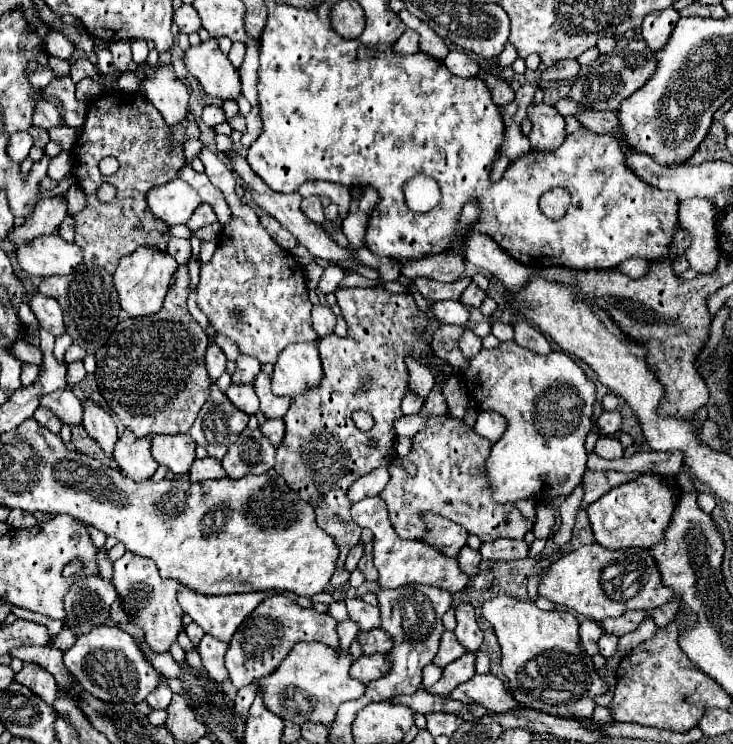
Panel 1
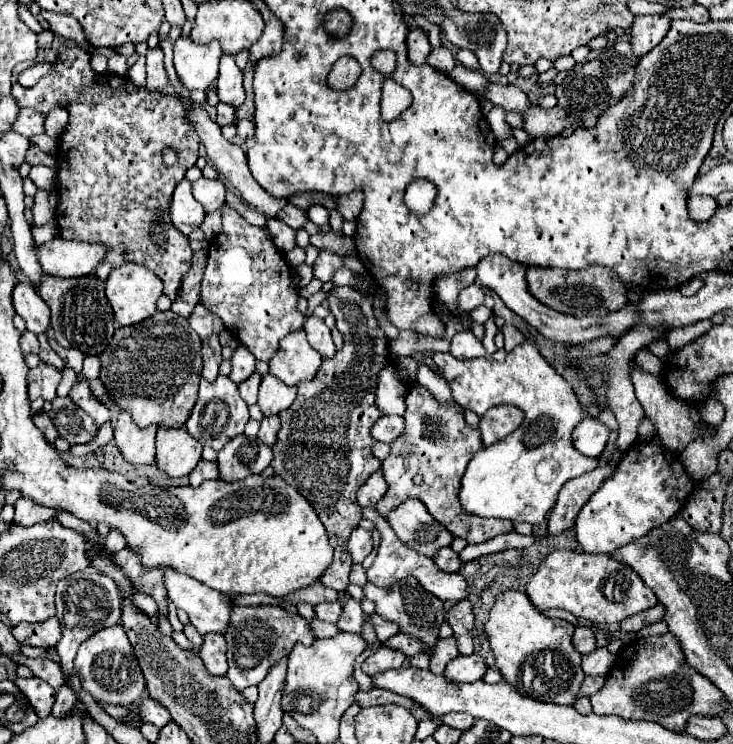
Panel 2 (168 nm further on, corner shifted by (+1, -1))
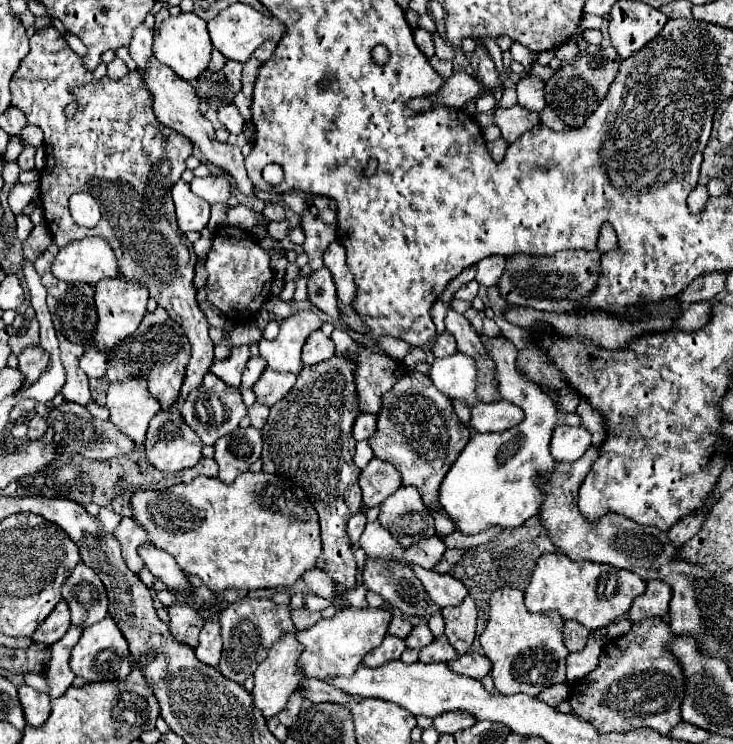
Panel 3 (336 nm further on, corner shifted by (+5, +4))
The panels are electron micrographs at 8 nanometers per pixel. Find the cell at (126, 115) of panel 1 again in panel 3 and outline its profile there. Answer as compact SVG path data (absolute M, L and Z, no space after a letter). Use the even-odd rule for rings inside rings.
M53 26L39 28L29 44L31 50L11 80L11 104L25 114L27 124L43 130L47 160L41 172L39 196L47 228L59 248L87 236L105 238L119 260L123 278L147 286L149 296L185 330L191 344L191 358L179 402L173 406L177 408L199 386L213 364L209 324L195 300L193 268L197 256L193 244L177 226L171 200L171 188L181 178L193 144L187 136L157 122L151 108L153 98L143 86L139 72L131 70L121 80L109 80L105 76L105 80L95 82L91 72L83 68L81 58ZM71 102L77 104L77 112L73 118L65 118L63 110ZM75 192L87 192L97 200L101 208L97 226L83 228L73 222L69 198Z

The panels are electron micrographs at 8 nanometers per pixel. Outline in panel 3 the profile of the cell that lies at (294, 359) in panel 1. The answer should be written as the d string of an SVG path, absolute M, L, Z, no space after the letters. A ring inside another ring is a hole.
M295 312L287 316L275 340L261 340L259 352L267 360L269 368L275 372L293 372L299 374L303 368L301 348L307 336L319 330L323 320L315 312Z

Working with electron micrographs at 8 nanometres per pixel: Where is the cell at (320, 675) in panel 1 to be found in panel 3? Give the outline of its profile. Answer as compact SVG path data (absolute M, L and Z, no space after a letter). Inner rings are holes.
M345 606L329 620L321 618L311 628L297 632L297 640L305 646L299 658L299 666L303 668L307 678L325 680L329 676L351 676L355 668L361 664L363 656L383 642L391 618L393 614L389 610L369 608L369 606L367 608Z

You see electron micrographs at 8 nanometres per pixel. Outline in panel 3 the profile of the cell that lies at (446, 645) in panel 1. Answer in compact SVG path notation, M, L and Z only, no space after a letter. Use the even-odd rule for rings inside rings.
M445 636L435 638L427 648L421 648L419 652L419 660L425 664L431 662L451 662L457 658L457 652L453 650L453 646L447 642Z

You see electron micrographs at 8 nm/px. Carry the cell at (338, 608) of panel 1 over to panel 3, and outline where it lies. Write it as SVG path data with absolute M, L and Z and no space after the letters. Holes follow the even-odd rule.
M307 594L307 596L305 596L305 608L309 608L311 612L321 612L321 610L327 608L327 606L331 606L331 602L325 600L325 598L319 598L319 596L315 596L315 594Z

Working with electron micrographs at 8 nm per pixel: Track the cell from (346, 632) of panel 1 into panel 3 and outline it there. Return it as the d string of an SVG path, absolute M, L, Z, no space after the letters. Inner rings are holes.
M307 608L291 610L291 620L293 620L293 624L295 624L297 630L305 630L305 628L313 626L319 618L321 618L319 612L311 612L311 610L307 610Z

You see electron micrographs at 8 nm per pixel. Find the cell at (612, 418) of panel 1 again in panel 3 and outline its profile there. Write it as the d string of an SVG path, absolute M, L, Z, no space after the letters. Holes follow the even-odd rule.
M557 424L553 434L551 434L551 456L555 460L561 460L561 462L575 462L575 460L579 460L589 446L591 446L591 434L585 428L581 428L581 426L571 428L571 426L565 426L565 424Z

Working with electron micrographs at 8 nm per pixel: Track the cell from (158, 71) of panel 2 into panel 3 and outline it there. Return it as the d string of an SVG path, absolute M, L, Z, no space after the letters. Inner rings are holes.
M145 24L137 26L135 34L129 42L129 56L137 62L139 68L143 68L147 64L147 60L153 56L151 42L153 42L153 32Z

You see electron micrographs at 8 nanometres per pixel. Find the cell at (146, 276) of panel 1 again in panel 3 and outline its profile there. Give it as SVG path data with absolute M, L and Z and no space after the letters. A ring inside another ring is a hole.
M123 278L99 280L95 286L97 324L95 324L95 334L91 338L93 348L109 354L111 350L115 350L117 344L121 344L125 338L129 338L139 328L139 324L147 312L147 298L149 298L149 292L143 284L127 282Z

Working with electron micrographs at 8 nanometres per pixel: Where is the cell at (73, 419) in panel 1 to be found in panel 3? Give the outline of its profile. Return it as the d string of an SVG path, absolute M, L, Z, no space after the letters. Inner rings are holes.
M63 402L59 408L55 408L49 418L47 418L55 432L61 434L63 442L67 444L67 448L71 452L77 452L89 460L109 460L115 456L123 456L123 454L131 454L131 450L135 450L135 442L131 442L131 438L127 438L123 432L115 430L115 424L111 424L109 420L101 422L97 418L93 418L89 414L87 408L83 408L81 404L75 402Z

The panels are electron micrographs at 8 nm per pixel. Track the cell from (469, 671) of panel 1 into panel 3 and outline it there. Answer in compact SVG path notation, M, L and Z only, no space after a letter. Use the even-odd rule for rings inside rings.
M467 652L467 654L459 656L457 660L453 660L449 664L449 668L455 670L457 674L463 674L463 676L469 676L469 678L475 678L475 680L481 680L491 672L489 660L481 654L477 654L477 652Z

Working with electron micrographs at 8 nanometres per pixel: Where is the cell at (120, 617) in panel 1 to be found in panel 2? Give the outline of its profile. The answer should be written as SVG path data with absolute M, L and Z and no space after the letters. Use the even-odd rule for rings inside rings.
M134 593L131 597L134 604L147 616L153 617L158 613L156 601L149 595L144 593Z

